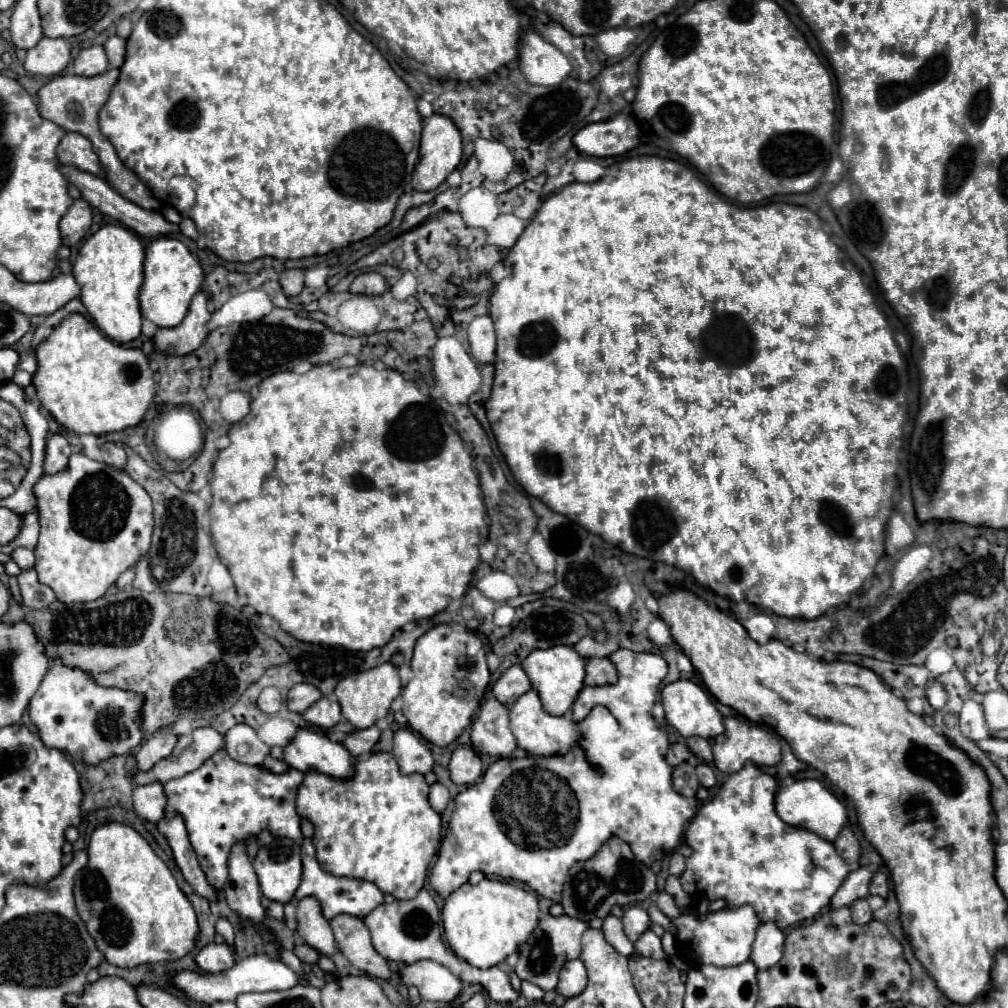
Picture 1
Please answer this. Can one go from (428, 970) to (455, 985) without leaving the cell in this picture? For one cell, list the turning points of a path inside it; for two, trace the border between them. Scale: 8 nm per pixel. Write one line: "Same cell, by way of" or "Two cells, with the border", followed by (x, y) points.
Same cell, by way of (442, 981)

